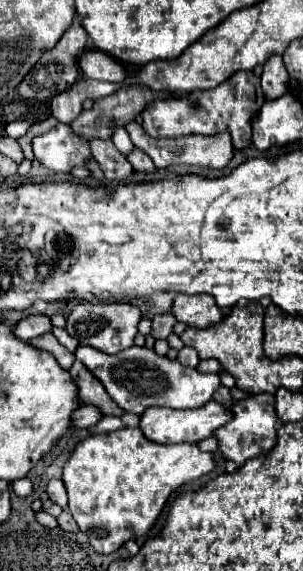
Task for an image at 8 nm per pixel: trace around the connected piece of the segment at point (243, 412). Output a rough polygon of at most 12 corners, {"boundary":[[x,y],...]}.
{"boundary":[[273,394],[231,406],[215,432],[225,458],[241,466],[273,450]]}

